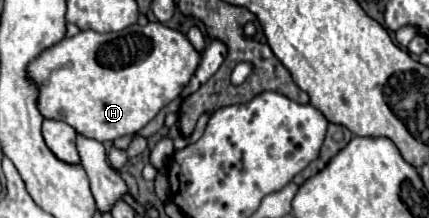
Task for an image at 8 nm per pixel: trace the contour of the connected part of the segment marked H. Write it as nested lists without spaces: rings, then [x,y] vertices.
[[[148,22],[146,26],[134,24],[120,32],[100,34],[94,30],[86,30],[78,32],[72,38],[64,38],[62,42],[44,50],[28,66],[28,76],[40,88],[38,108],[44,118],[68,122],[76,132],[98,142],[106,142],[138,132],[166,104],[176,100],[184,86],[190,82],[194,70],[200,64],[200,58],[202,54],[190,44],[186,34],[182,34],[180,30],[172,30],[160,22]]]

